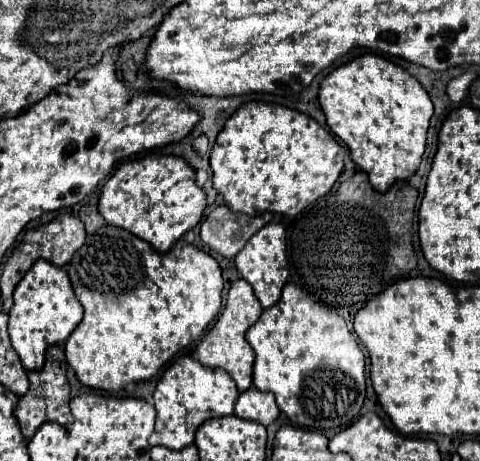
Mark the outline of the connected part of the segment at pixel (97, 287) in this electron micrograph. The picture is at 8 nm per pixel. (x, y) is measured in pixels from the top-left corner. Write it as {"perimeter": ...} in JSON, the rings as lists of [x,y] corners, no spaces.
{"perimeter":[[[102,226],[96,234],[88,234],[86,236],[86,242],[84,246],[74,254],[72,262],[66,266],[66,272],[70,276],[70,282],[72,282],[72,288],[76,292],[76,298],[80,300],[80,304],[84,306],[84,318],[82,322],[76,326],[76,330],[70,334],[70,338],[66,340],[66,360],[68,360],[68,366],[74,368],[78,380],[88,386],[88,388],[96,388],[96,390],[120,390],[124,384],[128,382],[140,382],[140,380],[150,380],[178,350],[182,350],[184,346],[188,346],[192,340],[200,338],[202,332],[206,330],[206,326],[216,318],[220,306],[222,306],[222,272],[220,272],[220,266],[218,262],[206,254],[204,250],[184,242],[184,240],[178,240],[170,252],[166,254],[160,254],[156,252],[148,242],[140,240],[138,236],[122,230],[122,228],[116,228],[116,226]]]}

